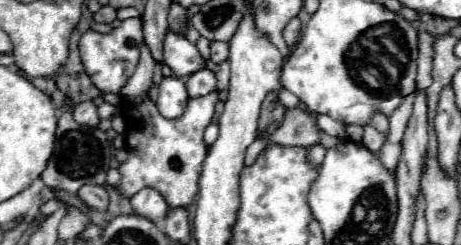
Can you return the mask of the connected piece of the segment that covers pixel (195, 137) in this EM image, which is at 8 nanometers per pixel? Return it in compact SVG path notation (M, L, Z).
M218 92L206 94L204 98L190 98L186 112L176 118L176 120L168 120L164 116L160 116L160 112L156 110L156 106L146 98L142 104L136 104L130 114L126 116L126 146L128 146L128 162L120 164L120 172L122 172L122 182L118 186L118 194L132 198L136 192L140 192L142 188L156 188L164 200L168 202L170 208L176 206L188 206L194 196L198 194L198 178L200 178L200 170L202 170L202 162L208 154L208 146L202 140L202 134L206 130L206 126L212 120L214 114L214 104L218 102Z

